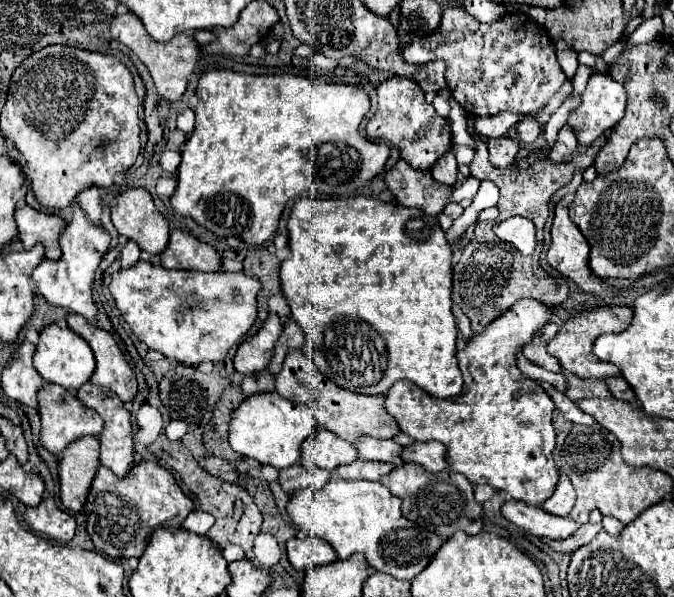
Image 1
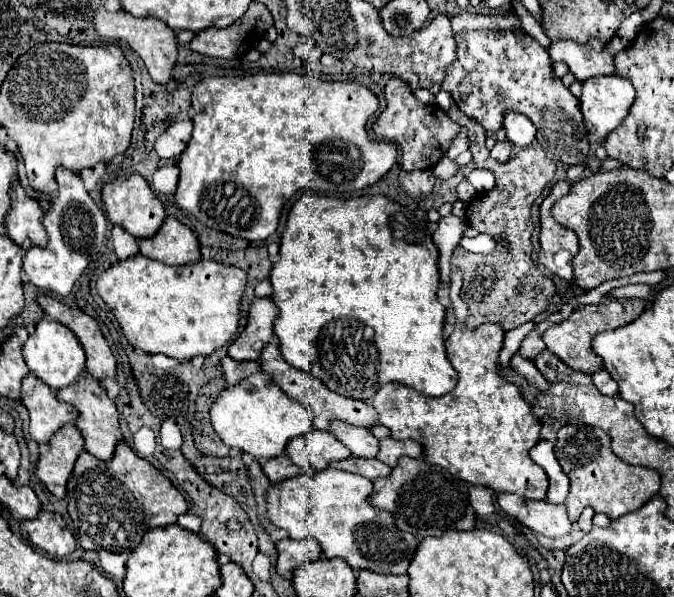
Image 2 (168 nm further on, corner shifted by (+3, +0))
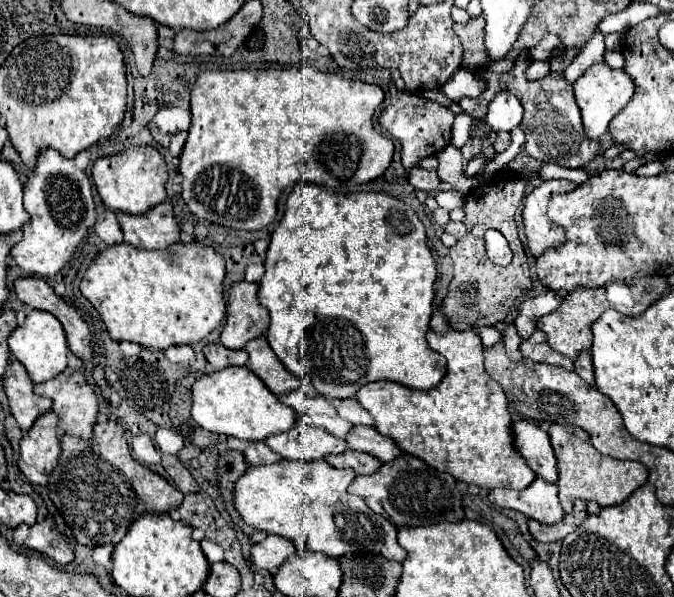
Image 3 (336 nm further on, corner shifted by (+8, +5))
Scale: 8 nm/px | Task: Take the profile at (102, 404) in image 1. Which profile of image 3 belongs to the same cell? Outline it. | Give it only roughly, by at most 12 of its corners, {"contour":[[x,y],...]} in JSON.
{"contour":[[80,369],[34,385],[64,433],[92,437],[98,399]]}

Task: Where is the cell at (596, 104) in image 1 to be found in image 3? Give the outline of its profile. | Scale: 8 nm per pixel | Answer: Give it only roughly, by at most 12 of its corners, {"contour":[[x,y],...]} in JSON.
{"contour":[[588,67],[574,83],[590,139],[634,95],[624,69]]}

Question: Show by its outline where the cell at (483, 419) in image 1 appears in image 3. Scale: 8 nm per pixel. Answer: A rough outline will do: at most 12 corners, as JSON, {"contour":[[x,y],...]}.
{"contour":[[474,329],[428,331],[436,387],[360,387],[376,431],[482,489],[526,489]]}

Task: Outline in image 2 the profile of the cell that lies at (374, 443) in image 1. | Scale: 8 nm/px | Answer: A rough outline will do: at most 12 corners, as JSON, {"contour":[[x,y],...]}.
{"contour":[[331,422],[355,458],[377,458],[379,440],[367,428]]}

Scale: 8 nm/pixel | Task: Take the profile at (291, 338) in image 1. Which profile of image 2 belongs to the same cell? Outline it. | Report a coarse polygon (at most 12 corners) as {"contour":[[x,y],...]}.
{"contour":[[257,372],[229,386],[211,422],[229,448],[267,462],[313,414]]}

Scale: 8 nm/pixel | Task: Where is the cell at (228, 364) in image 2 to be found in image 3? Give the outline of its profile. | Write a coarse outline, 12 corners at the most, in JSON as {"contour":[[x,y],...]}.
{"contour":[[222,343],[202,349],[214,369],[244,365],[248,353],[226,349]]}

